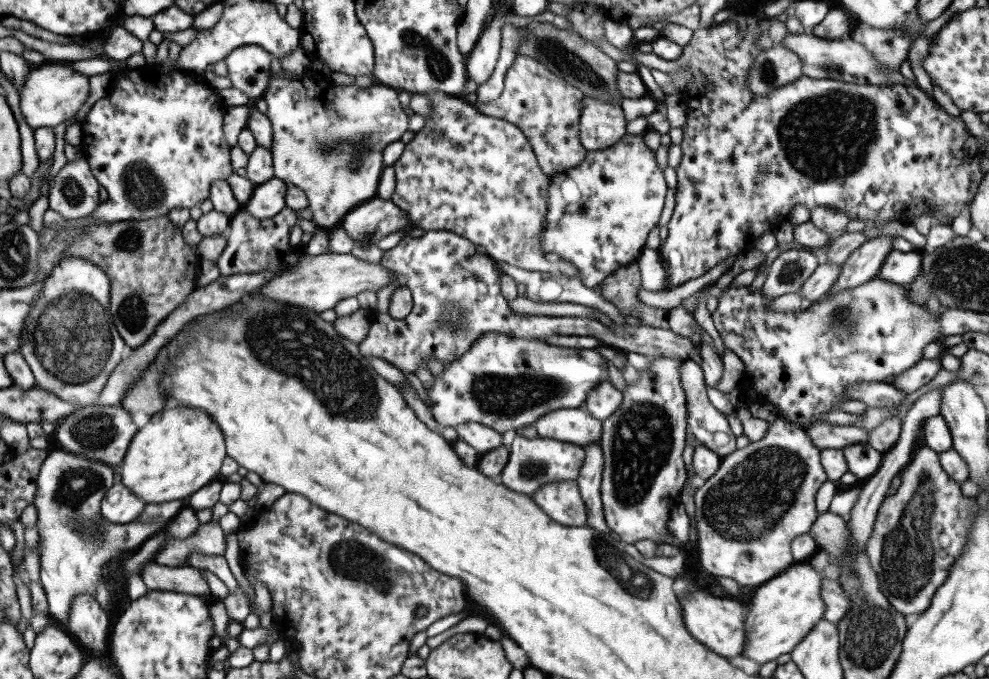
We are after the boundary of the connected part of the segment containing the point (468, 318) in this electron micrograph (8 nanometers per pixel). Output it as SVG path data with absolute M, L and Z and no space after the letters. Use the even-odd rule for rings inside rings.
M432 231L430 233L424 233L421 237L413 238L408 234L403 234L401 240L393 246L393 248L389 248L389 250L384 250L379 263L383 265L383 267L387 267L389 271L393 271L395 273L395 280L391 280L391 284L387 284L387 286L383 286L379 291L376 291L377 301L374 306L374 309L370 312L367 312L367 321L369 321L369 330L367 330L367 334L365 338L358 343L359 353L365 357L365 359L369 360L371 357L377 357L391 365L395 368L402 371L409 371L415 374L415 369L418 367L427 368L427 361L430 357L433 357L437 360L440 360L442 364L449 363L453 361L453 359L457 359L459 355L463 354L463 351L467 351L469 349L469 345L475 342L475 339L479 338L479 335L483 335L483 333L487 333L489 331L493 331L495 333L503 333L505 335L509 335L509 337L519 337L519 338L527 338L527 339L537 339L539 341L545 342L545 336L549 335L565 335L565 336L591 336L591 338L597 338L600 341L601 345L609 346L614 348L615 350L622 352L637 352L637 354L643 354L648 358L662 358L662 357L679 357L683 360L691 359L692 354L699 355L699 349L701 349L700 344L695 347L691 340L687 337L682 337L681 335L676 335L670 329L661 329L661 328L651 328L648 326L637 325L635 322L632 325L617 325L613 323L610 326L605 326L599 321L595 319L587 319L583 317L549 317L549 316L515 316L511 310L509 310L509 306L507 306L507 301L503 299L503 296L500 294L500 270L496 266L496 262L493 259L490 259L485 254L478 254L475 251L475 244L471 243L470 240L459 236L458 234L447 232L447 231ZM401 286L405 286L405 288L409 289L411 293L412 299L412 307L410 313L408 313L403 319L395 319L389 316L387 313L387 304L389 304L389 300L393 292L396 288L401 288Z

